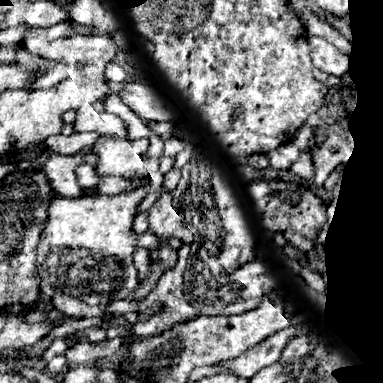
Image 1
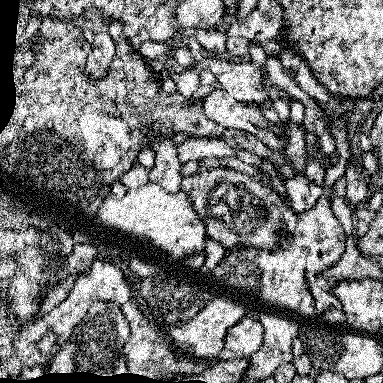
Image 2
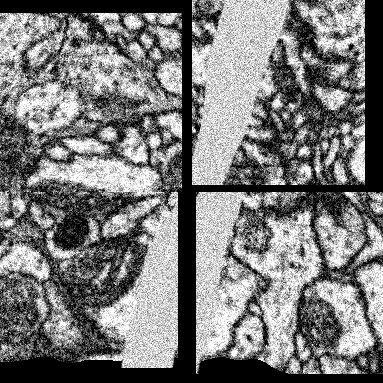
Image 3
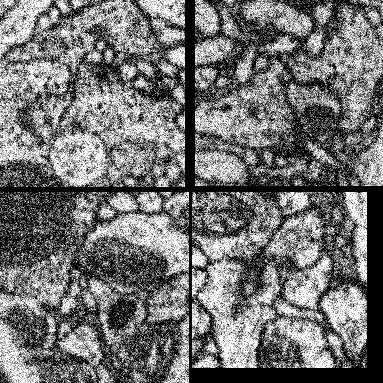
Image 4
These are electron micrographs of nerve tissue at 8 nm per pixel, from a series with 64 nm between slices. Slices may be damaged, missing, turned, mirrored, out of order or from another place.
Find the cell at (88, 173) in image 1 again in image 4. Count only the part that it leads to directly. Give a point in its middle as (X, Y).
(124, 202)

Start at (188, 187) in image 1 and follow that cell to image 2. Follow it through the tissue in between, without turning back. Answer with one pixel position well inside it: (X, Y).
(270, 291)

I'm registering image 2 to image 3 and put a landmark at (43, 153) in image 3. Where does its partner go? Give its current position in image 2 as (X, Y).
(110, 196)

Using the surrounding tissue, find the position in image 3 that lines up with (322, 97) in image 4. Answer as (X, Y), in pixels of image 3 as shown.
(345, 55)

